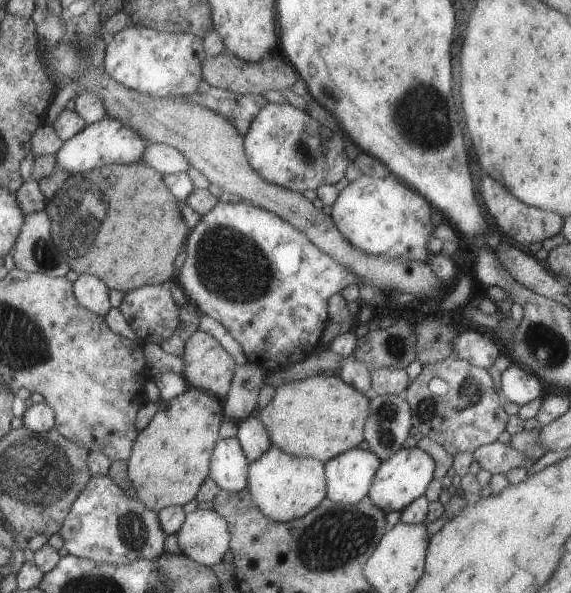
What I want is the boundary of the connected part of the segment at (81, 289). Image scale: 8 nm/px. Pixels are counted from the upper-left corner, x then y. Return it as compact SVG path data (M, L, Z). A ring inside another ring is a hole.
M81 274L73 283L73 293L80 306L105 317L112 305L110 289L106 283L93 274Z

